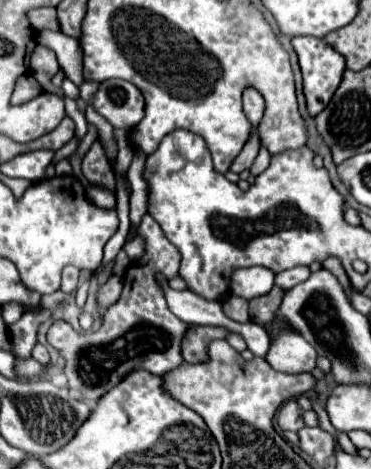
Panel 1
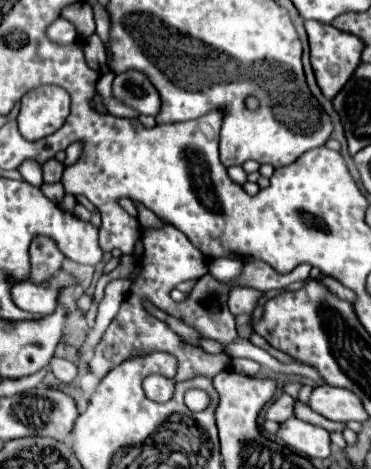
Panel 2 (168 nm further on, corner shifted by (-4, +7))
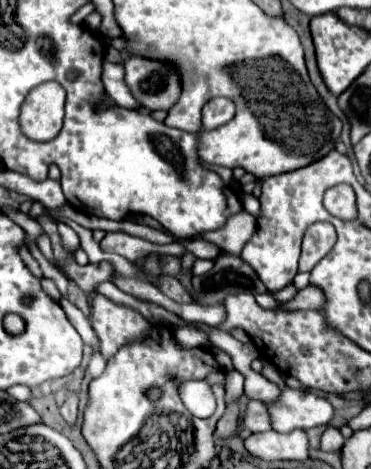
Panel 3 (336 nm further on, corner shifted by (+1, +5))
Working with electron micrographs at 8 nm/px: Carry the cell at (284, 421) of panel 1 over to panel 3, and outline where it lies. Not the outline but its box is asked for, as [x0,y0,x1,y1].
[242,400,272,432]

